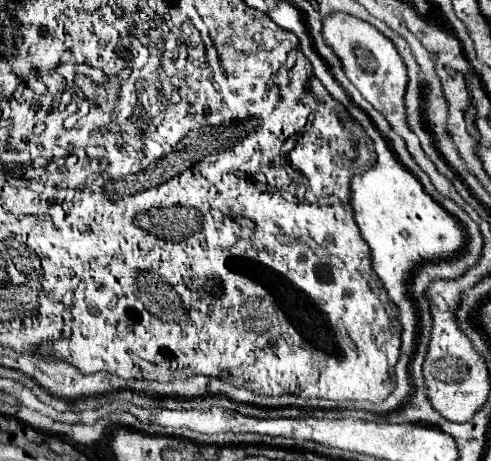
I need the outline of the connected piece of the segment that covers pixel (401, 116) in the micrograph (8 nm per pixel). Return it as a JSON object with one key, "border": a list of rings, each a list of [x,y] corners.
{"border":[[[333,12],[331,16],[327,16],[323,20],[323,26],[321,26],[321,34],[323,34],[323,40],[325,44],[329,44],[329,48],[333,48],[335,56],[341,60],[341,66],[343,66],[343,72],[347,74],[347,78],[353,82],[353,86],[361,92],[361,96],[373,104],[375,110],[379,110],[385,120],[389,122],[389,126],[405,140],[405,146],[409,150],[409,154],[413,156],[413,160],[417,160],[417,164],[425,170],[425,174],[431,178],[433,186],[437,188],[439,194],[443,194],[445,198],[457,202],[459,208],[463,208],[465,212],[471,208],[453,188],[453,184],[441,176],[433,162],[425,156],[425,152],[421,150],[419,146],[419,140],[417,136],[409,130],[407,122],[405,122],[405,104],[403,104],[403,96],[405,96],[405,88],[407,88],[407,70],[405,70],[405,64],[399,56],[399,52],[395,50],[395,46],[391,44],[391,40],[387,36],[383,36],[377,28],[373,28],[371,24],[367,24],[365,20],[359,20],[355,16],[349,16],[345,12]]]}

